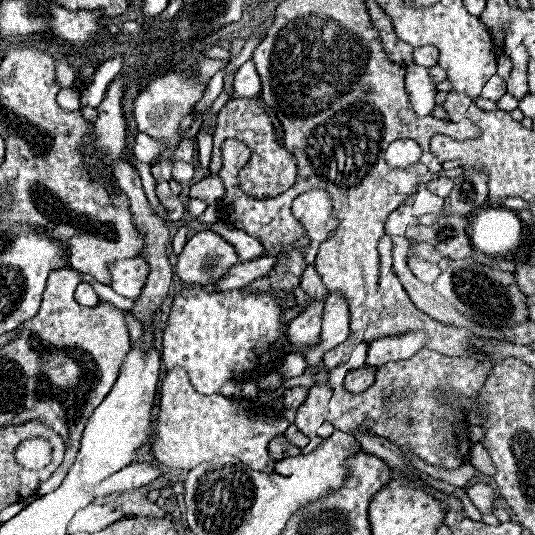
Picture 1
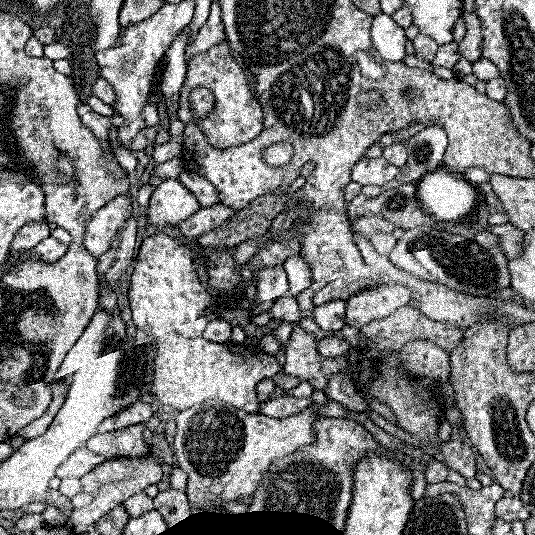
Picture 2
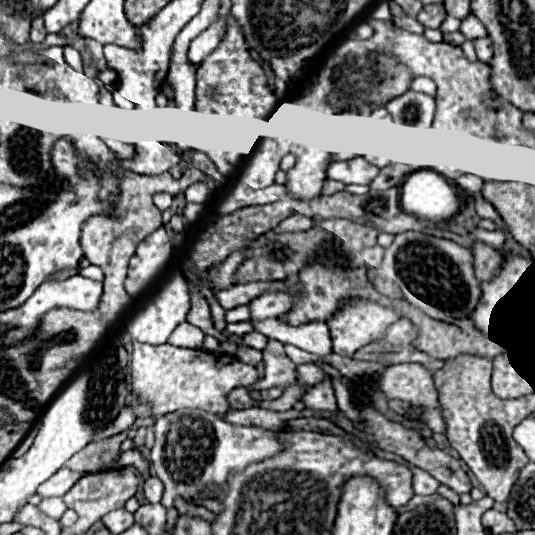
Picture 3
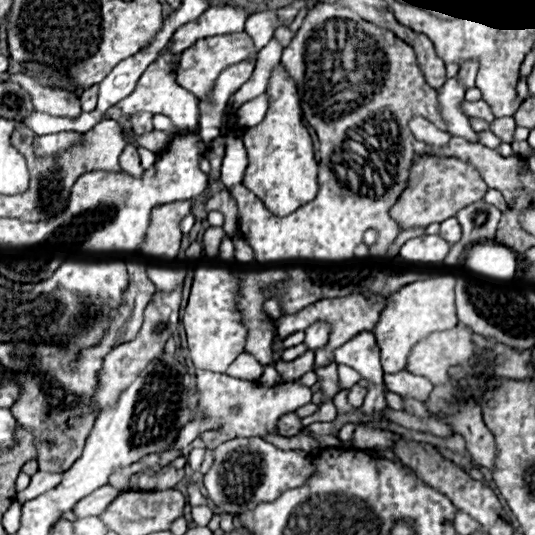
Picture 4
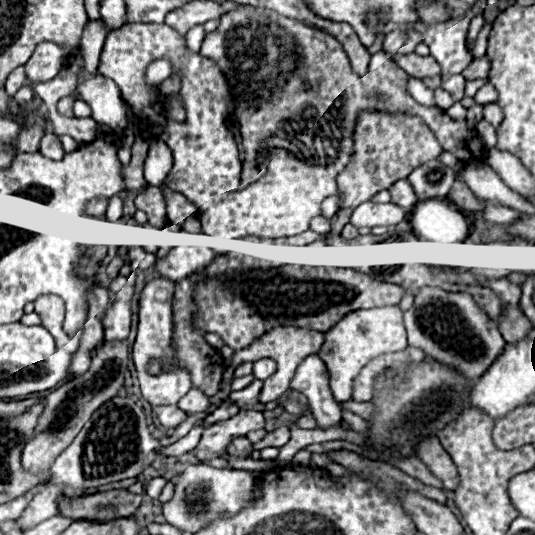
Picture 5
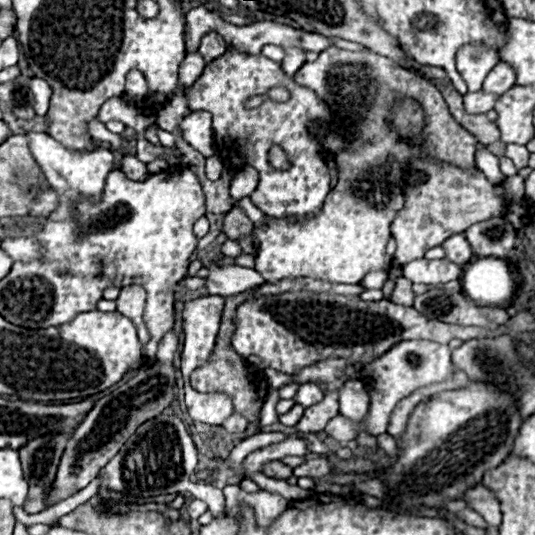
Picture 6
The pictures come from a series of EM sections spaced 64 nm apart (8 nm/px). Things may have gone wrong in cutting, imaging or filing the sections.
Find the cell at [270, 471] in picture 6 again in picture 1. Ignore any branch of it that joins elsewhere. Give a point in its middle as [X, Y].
[279, 449]

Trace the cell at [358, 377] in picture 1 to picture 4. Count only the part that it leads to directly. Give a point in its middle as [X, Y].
[356, 396]

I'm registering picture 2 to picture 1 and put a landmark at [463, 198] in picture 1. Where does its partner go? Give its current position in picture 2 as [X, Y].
[418, 166]

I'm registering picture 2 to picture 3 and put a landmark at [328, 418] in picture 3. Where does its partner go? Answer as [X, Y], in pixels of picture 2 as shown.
[345, 400]

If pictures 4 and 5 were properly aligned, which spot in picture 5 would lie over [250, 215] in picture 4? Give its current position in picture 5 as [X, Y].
[174, 213]

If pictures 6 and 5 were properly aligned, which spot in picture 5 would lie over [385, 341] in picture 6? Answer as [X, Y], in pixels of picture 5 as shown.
[334, 309]

